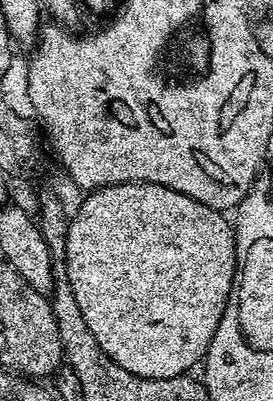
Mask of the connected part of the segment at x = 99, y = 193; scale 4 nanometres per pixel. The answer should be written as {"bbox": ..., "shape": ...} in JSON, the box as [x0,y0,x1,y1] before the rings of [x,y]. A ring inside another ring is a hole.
{"bbox":[63,182,239,378],"shape":[[[124,182],[114,186],[104,186],[98,190],[88,191],[84,195],[81,207],[73,219],[68,219],[67,229],[63,235],[65,242],[65,270],[69,287],[73,290],[75,300],[79,304],[79,310],[85,323],[99,340],[99,346],[117,364],[127,368],[129,372],[144,378],[179,378],[190,373],[193,365],[204,359],[209,350],[211,340],[219,328],[219,320],[225,313],[231,302],[231,295],[235,290],[235,279],[239,274],[237,264],[237,241],[233,235],[231,225],[222,211],[211,208],[183,192],[175,192],[163,184],[151,184],[150,182]]]}

